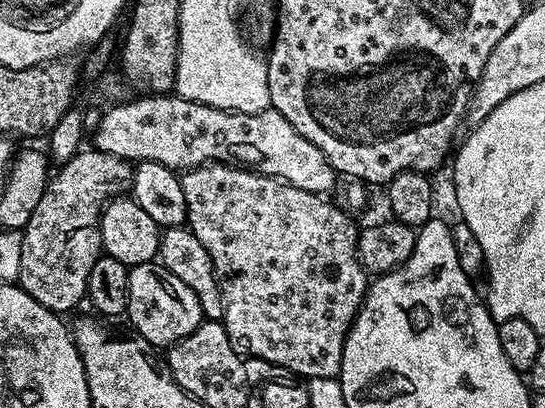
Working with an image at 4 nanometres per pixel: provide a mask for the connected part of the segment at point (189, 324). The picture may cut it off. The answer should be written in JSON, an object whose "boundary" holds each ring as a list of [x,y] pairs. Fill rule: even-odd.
{"boundary":[[[158,262],[149,264],[132,264],[129,268],[129,298],[127,299],[126,319],[131,319],[131,324],[136,328],[138,335],[150,342],[156,349],[163,350],[176,344],[181,338],[193,334],[197,326],[203,323],[205,317],[201,310],[201,302],[197,302],[197,294],[177,278],[169,270],[165,270]]]}

